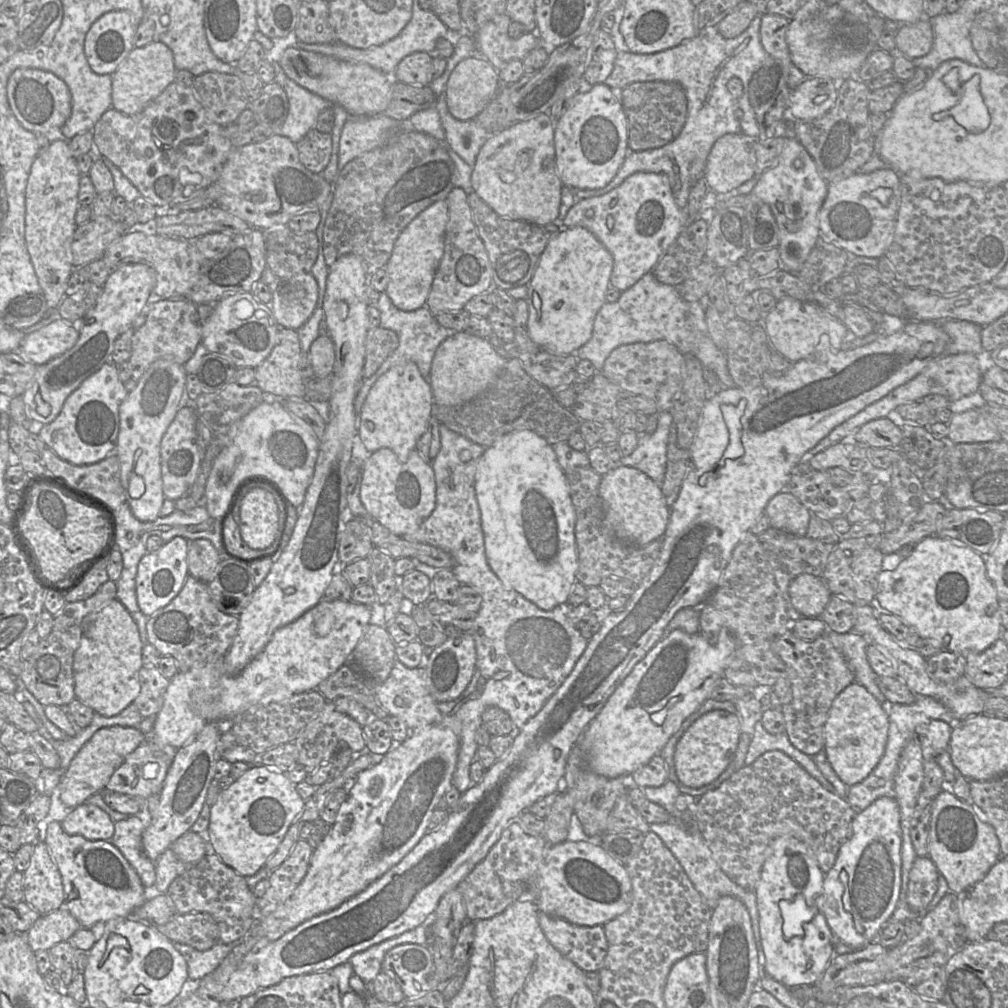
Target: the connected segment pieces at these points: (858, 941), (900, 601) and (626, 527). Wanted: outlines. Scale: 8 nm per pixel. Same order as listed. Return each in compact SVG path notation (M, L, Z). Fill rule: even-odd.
M893 795L876 799L852 820L851 837L842 845L832 868L825 874L823 891L817 898L817 907L824 914L834 937L855 948L862 949L878 942L883 924L896 909L901 891L901 845L902 830L900 808Z
M928 536L914 545L911 554L896 569L881 570L876 578L875 600L882 612L888 612L913 628L921 638L938 641L942 650L967 655L982 652L1001 637L999 598L986 571L983 555L966 544L950 538Z
M627 466L610 470L602 476L599 496L605 519L620 540L645 546L663 537L670 516L669 507L660 487L640 470Z

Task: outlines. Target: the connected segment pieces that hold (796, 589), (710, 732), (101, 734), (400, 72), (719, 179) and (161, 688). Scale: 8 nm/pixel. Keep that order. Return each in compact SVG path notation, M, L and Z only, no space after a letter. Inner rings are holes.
M803 574L790 582L788 595L800 617L818 618L831 594L821 577Z
M712 710L699 717L675 746L673 759L680 782L690 788L700 788L714 781L731 761L739 736L739 717L735 713Z
M114 725L97 730L80 748L63 773L58 784L61 801L66 806L75 808L92 795L102 792L114 771L146 739L147 737L136 727Z
M414 52L397 65L393 79L409 85L428 86L434 79L432 56Z
M726 134L714 143L704 169L708 190L724 194L754 177L752 141L743 134Z
M143 665L139 671L140 691L133 701L143 718L156 715L161 709L169 679L157 666Z

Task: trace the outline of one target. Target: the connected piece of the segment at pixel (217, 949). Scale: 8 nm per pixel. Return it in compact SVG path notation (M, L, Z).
M172 942L176 950L184 957L187 963L188 979L191 980L201 980L212 973L238 943L217 942L210 949L200 951L182 943Z

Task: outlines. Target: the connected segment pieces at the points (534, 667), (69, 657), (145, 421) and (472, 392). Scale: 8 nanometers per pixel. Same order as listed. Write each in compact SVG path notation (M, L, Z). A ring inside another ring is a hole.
M440 423L439 433L440 450L431 464L436 482L435 508L417 531L402 537L411 542L428 544L448 552L454 559L451 571L456 579L462 585L468 585L481 594L481 608L477 612L471 629L465 632L471 634L475 641L475 672L470 683L457 699L437 702L428 689L426 670L419 667L407 668L396 659L387 679L381 684L375 684L375 694L389 715L402 719L411 730L426 725L437 725L449 728L455 733L460 745L452 785L463 794L472 785L469 771L478 747L475 736L476 731L482 726L484 710L488 706L502 709L509 715L514 731L520 730L562 685L587 647L588 640L575 630L574 624L567 617L567 603L560 604L550 611L542 610L513 589L505 587L492 572L486 560L480 510L475 493L476 467L486 447L473 443Z
M108 580L89 598L66 602L61 611L57 615L53 615L54 624L50 634L46 638L40 639L37 648L28 659L22 660L22 671L16 679L43 706L57 705L65 708L75 699L73 662L83 634L83 620L113 599L117 599L116 582Z
M171 358L154 361L119 407L119 432L114 453L120 463L120 480L133 515L142 522L159 517L165 496L162 488L161 440L177 411L186 405L184 365Z
M456 332L437 348L432 360L429 384L435 406L458 406L469 402L486 391L500 375L505 361L487 338Z

